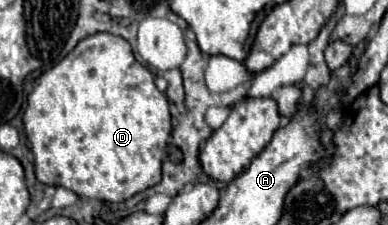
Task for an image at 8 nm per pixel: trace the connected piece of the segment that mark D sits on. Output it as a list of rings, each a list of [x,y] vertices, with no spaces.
[[[99,33],[99,35],[91,35],[87,39],[81,39],[77,43],[77,47],[61,61],[57,63],[53,69],[45,71],[33,85],[33,91],[27,97],[27,109],[23,113],[23,125],[25,125],[25,135],[31,143],[33,155],[35,155],[35,175],[41,183],[45,185],[61,185],[73,193],[77,193],[79,197],[87,197],[87,199],[101,199],[101,201],[125,201],[129,197],[133,197],[139,191],[145,191],[149,187],[153,187],[155,183],[161,181],[161,159],[165,155],[167,149],[167,137],[171,135],[171,113],[169,113],[169,99],[155,87],[153,81],[153,73],[143,67],[131,51],[131,45],[119,37],[119,35],[111,35],[111,33]]]

